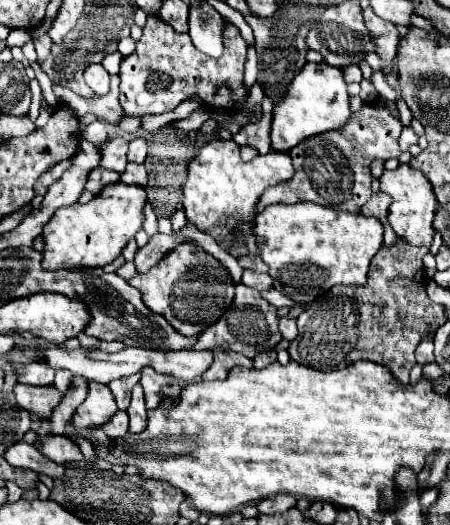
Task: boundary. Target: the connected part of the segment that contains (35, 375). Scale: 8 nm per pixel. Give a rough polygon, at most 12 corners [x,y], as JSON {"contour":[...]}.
{"contour":[[20,365],[18,383],[52,385],[54,373],[48,365]]}

